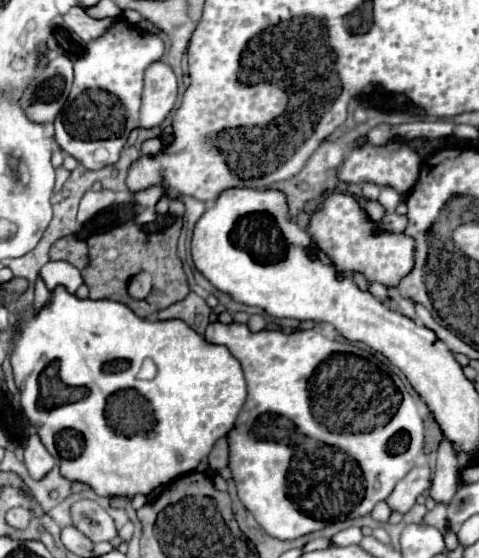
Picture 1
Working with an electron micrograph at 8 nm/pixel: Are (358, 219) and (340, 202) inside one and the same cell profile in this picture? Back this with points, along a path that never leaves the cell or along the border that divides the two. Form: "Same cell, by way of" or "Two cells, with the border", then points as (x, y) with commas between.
Same cell, by way of (353, 205)

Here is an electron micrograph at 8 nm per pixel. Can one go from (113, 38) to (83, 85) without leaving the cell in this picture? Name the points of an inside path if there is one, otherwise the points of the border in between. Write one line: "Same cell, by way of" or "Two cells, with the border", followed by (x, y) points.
Same cell, by way of (97, 60)

